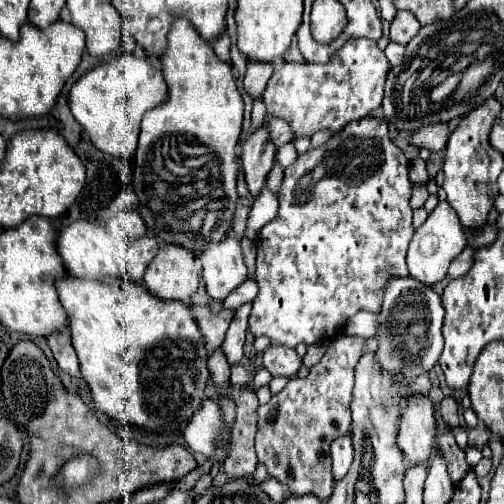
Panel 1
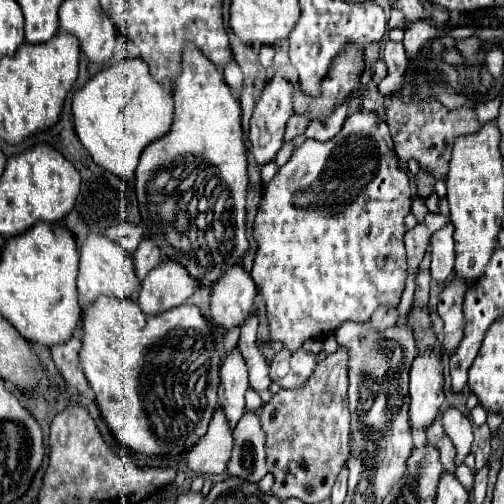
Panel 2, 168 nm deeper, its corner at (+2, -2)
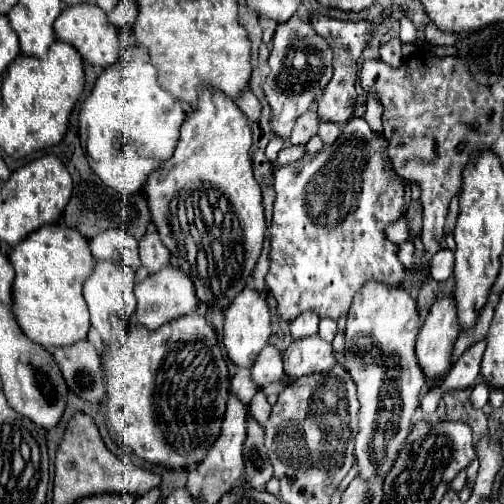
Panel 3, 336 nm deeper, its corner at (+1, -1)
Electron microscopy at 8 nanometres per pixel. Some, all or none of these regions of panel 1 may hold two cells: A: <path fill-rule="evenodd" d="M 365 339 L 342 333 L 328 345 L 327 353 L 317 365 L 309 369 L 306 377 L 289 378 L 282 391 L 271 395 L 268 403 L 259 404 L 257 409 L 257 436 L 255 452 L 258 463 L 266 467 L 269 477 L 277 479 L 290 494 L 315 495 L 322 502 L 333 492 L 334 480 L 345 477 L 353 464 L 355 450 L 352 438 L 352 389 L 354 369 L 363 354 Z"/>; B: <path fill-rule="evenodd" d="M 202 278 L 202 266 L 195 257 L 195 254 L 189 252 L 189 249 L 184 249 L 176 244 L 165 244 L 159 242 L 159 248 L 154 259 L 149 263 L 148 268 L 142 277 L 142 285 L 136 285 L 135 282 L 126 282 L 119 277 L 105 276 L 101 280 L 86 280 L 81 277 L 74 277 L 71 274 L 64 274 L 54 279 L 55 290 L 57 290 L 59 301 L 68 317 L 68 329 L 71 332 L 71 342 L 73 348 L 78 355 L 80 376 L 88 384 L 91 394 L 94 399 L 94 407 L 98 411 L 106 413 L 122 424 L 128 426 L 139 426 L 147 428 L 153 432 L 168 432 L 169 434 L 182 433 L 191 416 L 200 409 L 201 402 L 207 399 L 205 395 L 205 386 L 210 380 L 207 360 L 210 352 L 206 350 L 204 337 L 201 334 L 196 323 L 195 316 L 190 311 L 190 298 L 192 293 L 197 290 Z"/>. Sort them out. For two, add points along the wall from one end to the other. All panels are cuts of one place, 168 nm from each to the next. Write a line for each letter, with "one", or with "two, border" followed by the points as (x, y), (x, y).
A: two, border (350, 432), (339, 436), (330, 444), (331, 473), (334, 479)
B: two, border (143, 283), (159, 299), (180, 300), (188, 304)

